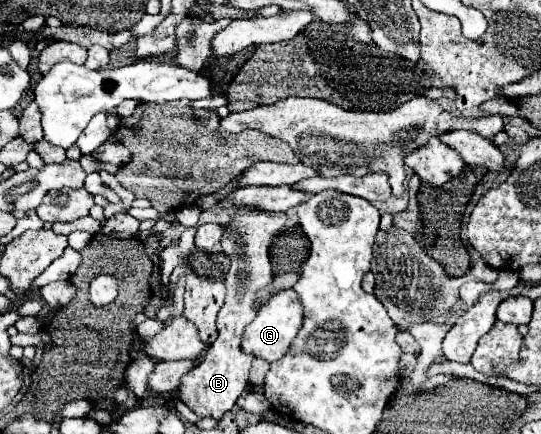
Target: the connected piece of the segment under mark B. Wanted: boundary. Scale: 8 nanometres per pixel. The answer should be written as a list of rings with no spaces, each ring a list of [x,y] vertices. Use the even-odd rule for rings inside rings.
[[[235,210],[235,214],[231,214],[231,222],[223,226],[221,248],[231,258],[231,268],[225,276],[227,298],[217,316],[219,336],[201,358],[201,364],[193,372],[189,372],[179,386],[179,400],[185,402],[193,412],[197,412],[203,418],[205,416],[221,418],[225,412],[229,412],[235,406],[235,400],[247,388],[253,356],[241,350],[241,338],[245,328],[253,322],[257,314],[255,308],[257,292],[273,282],[269,246],[273,238],[279,234],[279,230],[283,230],[285,222],[287,222],[285,212],[257,214],[255,210]]]

